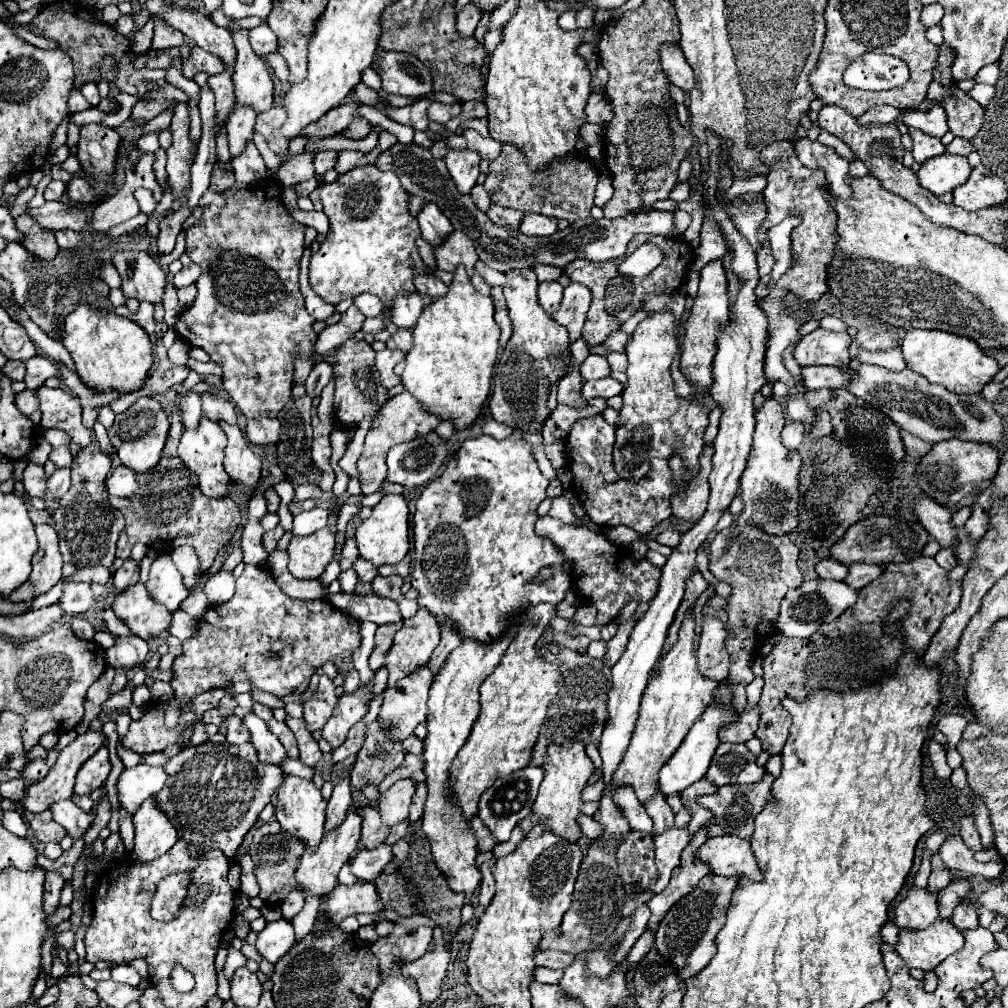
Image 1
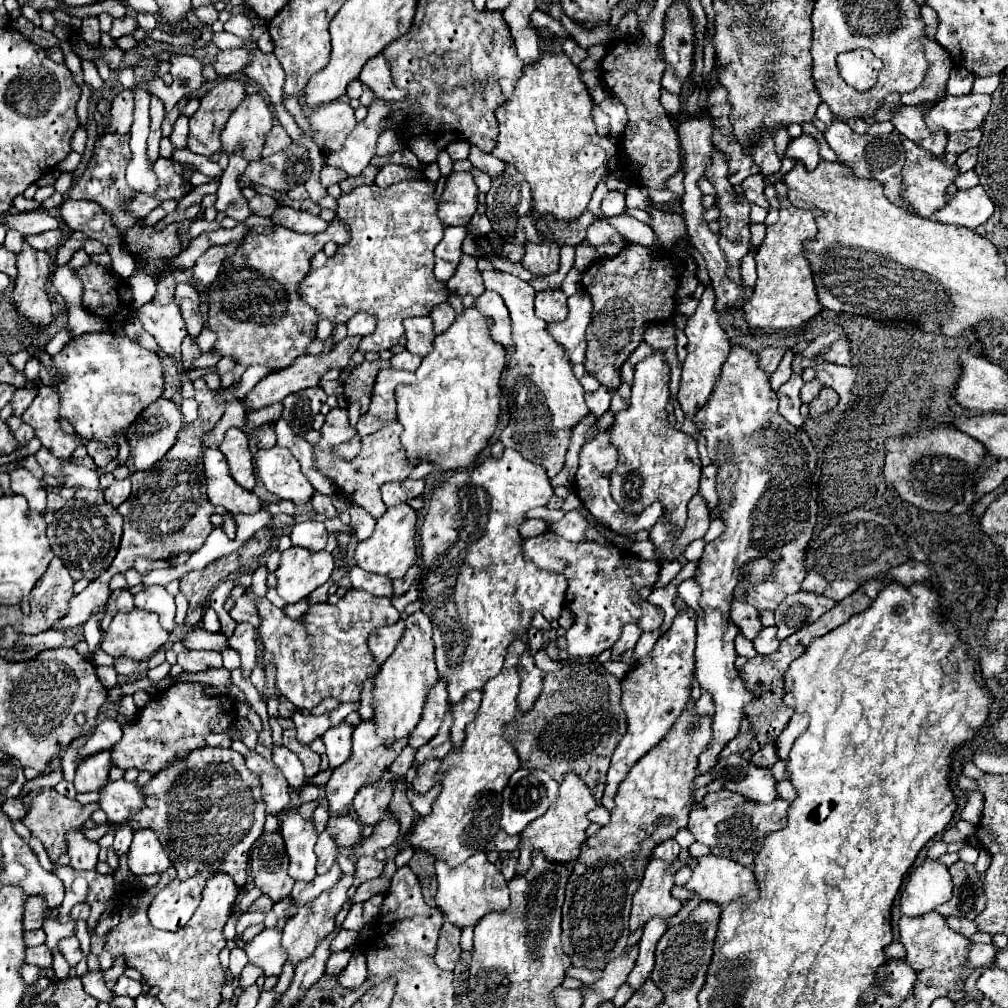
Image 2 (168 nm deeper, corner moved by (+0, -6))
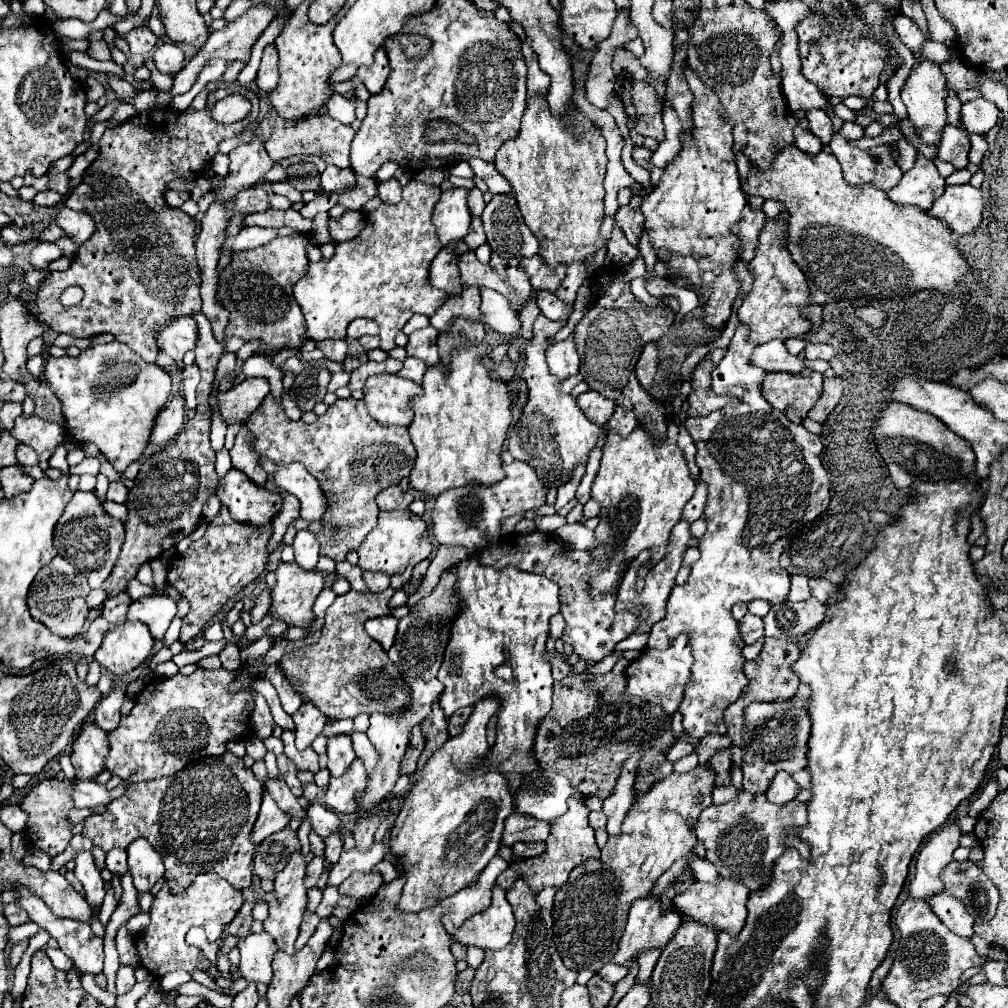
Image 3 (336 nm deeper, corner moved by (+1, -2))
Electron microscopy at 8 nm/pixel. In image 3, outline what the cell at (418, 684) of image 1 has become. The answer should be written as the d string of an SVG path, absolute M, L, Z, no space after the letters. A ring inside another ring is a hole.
M355 760L343 776L331 778L325 792L325 806L335 814L355 814L357 812L355 794L363 792L365 784L367 784L365 766L361 760Z

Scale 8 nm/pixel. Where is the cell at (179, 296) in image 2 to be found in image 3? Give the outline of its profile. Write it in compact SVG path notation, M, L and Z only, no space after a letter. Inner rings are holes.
M197 314L193 318L199 324L199 336L201 336L195 348L195 364L201 370L195 418L191 418L185 424L185 428L177 434L173 444L169 442L167 446L157 450L153 456L149 456L143 462L139 476L135 478L133 488L129 490L129 498L125 502L129 510L129 522L125 526L127 538L111 576L103 582L103 588L109 592L109 596L127 590L129 580L135 578L143 562L161 556L165 550L179 544L185 536L189 536L197 528L201 520L201 508L207 502L207 498L215 492L219 482L215 472L215 450L209 444L209 430L211 430L209 386L215 378L217 360L221 356L221 344L213 338L211 326L203 318L203 314Z

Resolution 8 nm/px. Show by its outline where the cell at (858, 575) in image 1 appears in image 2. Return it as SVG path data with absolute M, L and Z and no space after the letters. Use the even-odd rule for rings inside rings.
M836 580L832 582L832 586L824 592L826 596L832 596L834 600L844 600L846 596L850 596L856 588L860 588L860 584L856 584L854 580Z

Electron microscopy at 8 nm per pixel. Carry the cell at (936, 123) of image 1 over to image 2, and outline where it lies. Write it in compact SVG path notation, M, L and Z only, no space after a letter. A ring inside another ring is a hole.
M946 94L938 104L930 108L930 112L924 116L924 122L930 130L944 130L946 134L974 130L982 126L990 104L992 100L988 94L968 94L960 98Z

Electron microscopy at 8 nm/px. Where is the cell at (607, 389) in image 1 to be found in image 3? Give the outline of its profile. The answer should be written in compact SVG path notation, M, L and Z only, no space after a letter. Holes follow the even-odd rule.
M589 390L585 394L581 394L577 398L577 404L579 408L583 410L583 414L597 426L605 424L611 416L613 416L613 410L615 410L615 404L611 404L611 400L603 398L601 394Z

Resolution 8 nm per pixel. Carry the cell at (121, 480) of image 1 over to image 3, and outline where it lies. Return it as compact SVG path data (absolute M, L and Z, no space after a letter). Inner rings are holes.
M111 482L109 492L107 492L107 500L123 504L127 500L127 486L123 482Z

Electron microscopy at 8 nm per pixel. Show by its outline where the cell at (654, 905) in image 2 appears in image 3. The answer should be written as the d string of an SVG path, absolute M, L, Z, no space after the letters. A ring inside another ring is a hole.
M649 896L645 900L635 900L633 906L631 906L631 910L629 910L629 920L627 920L625 932L623 932L621 942L619 942L619 950L613 956L613 962L629 968L631 962L637 960L637 956L641 952L653 950L653 948L665 948L673 940L673 936L679 930L681 922L683 922L681 914L677 910L673 910L673 908L667 914L661 914L661 902L655 900L653 896Z

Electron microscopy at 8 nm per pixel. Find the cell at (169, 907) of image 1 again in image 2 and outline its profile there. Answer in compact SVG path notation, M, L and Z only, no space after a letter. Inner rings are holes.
M200 748L192 750L186 760L176 760L176 764L164 768L152 776L152 780L144 786L146 802L144 808L132 816L130 826L132 830L150 828L164 840L164 850L168 852L172 866L178 870L176 878L158 894L148 908L148 918L154 928L160 930L180 930L200 904L200 894L204 882L214 872L228 872L238 886L246 884L246 866L248 866L248 852L254 840L264 832L264 800L260 796L260 778L248 770L244 764L242 754L234 752L232 748Z

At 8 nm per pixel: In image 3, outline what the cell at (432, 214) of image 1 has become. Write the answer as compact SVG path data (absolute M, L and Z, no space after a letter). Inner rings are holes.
M453 244L445 246L435 260L429 266L429 282L431 286L443 290L447 296L459 296L461 284L459 284L459 270L455 266L457 254L453 254Z

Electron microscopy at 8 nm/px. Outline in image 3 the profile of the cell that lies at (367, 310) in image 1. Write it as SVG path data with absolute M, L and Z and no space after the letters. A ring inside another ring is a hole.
M357 318L349 324L347 328L347 336L349 338L361 338L361 336L377 336L379 334L379 326L369 320L369 318Z

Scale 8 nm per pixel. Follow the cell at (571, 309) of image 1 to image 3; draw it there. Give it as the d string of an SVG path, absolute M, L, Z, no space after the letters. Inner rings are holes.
M569 336L563 342L551 344L547 348L547 364L551 374L557 376L561 382L579 372L579 354L573 342L573 336Z

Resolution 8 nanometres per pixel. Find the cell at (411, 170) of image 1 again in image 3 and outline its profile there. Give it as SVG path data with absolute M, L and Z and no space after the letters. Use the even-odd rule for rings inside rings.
M391 178L387 182L379 182L377 190L379 190L379 196L385 204L395 204L401 200L401 184L395 178Z

